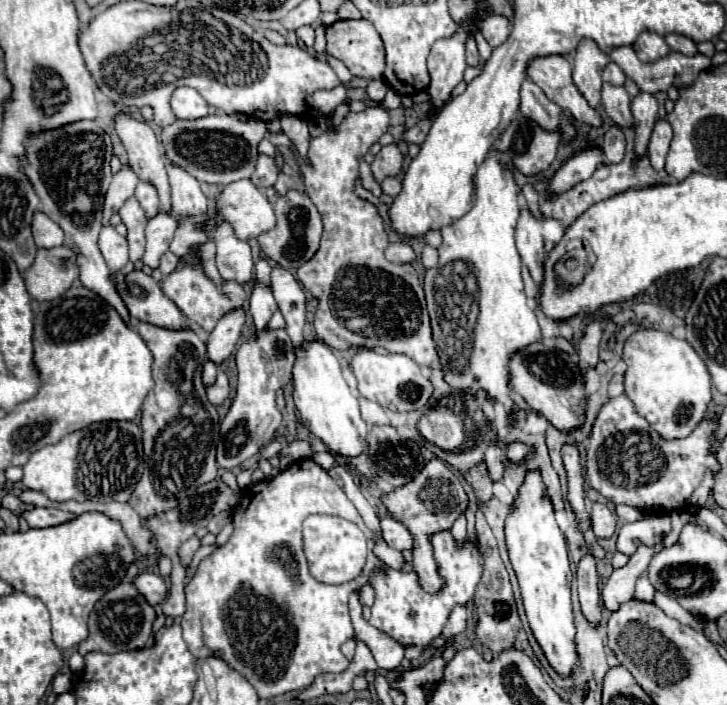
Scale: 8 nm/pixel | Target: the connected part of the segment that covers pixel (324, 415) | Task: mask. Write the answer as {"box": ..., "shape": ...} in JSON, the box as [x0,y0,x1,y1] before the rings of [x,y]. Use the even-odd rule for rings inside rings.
{"box":[294,341,368,459],"shape":[[[320,341],[304,343],[302,349],[296,349],[294,363],[294,403],[300,411],[300,421],[328,447],[332,455],[352,459],[368,451],[368,425],[360,417],[358,397],[350,391],[348,383],[342,377],[340,363],[332,349]]]}

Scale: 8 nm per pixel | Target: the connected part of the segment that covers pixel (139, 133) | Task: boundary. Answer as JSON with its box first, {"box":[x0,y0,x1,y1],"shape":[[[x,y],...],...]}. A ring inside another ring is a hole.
{"box":[114,111,170,211],"shape":[[[120,111],[114,119],[116,133],[128,151],[136,175],[144,181],[154,183],[160,195],[160,209],[170,211],[170,187],[164,169],[164,155],[160,139],[144,119],[136,119],[130,113]]]}

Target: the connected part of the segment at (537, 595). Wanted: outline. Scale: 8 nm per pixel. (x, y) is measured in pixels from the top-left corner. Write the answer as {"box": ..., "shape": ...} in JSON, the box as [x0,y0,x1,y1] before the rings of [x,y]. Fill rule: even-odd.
{"box":[506,473,578,677],"shape":[[[528,473],[520,495],[516,499],[516,509],[506,519],[506,545],[510,551],[510,561],[518,577],[522,601],[526,607],[526,617],[530,629],[544,651],[550,667],[560,677],[572,677],[578,653],[576,653],[576,625],[570,599],[572,571],[568,561],[566,539],[560,533],[552,503],[544,497],[544,483],[538,473]]]}

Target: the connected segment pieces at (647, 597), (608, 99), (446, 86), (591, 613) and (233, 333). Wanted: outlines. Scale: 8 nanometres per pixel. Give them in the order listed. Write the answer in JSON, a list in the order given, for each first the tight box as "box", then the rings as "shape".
[{"box":[634,573,654,601],"shape":[[[642,573],[640,577],[638,577],[638,581],[636,581],[636,595],[634,595],[638,601],[652,601],[652,597],[654,597],[654,587],[652,587],[652,583],[648,581],[648,575],[646,573]]]},{"box":[602,83,634,129],"shape":[[[604,83],[604,87],[602,87],[602,107],[618,127],[634,129],[630,97],[628,97],[624,87]]]},{"box":[426,23,476,119],"shape":[[[462,23],[452,37],[436,41],[428,55],[430,85],[426,93],[430,95],[430,105],[432,105],[432,109],[428,111],[430,119],[434,119],[436,113],[450,101],[452,89],[464,77],[466,69],[464,41],[468,31],[476,31],[476,27],[472,23]]]},{"box":[576,555,602,629],"shape":[[[586,555],[578,563],[578,573],[576,573],[576,583],[578,583],[578,597],[582,605],[582,613],[588,619],[588,623],[594,629],[600,629],[602,621],[602,605],[600,605],[600,589],[598,589],[598,573],[594,565],[594,557]]]},{"box":[208,307,246,363],"shape":[[[242,307],[228,311],[218,325],[214,327],[214,331],[208,335],[208,359],[214,363],[222,363],[226,361],[232,351],[236,349],[236,343],[240,339],[240,331],[246,323],[246,311]]]}]

